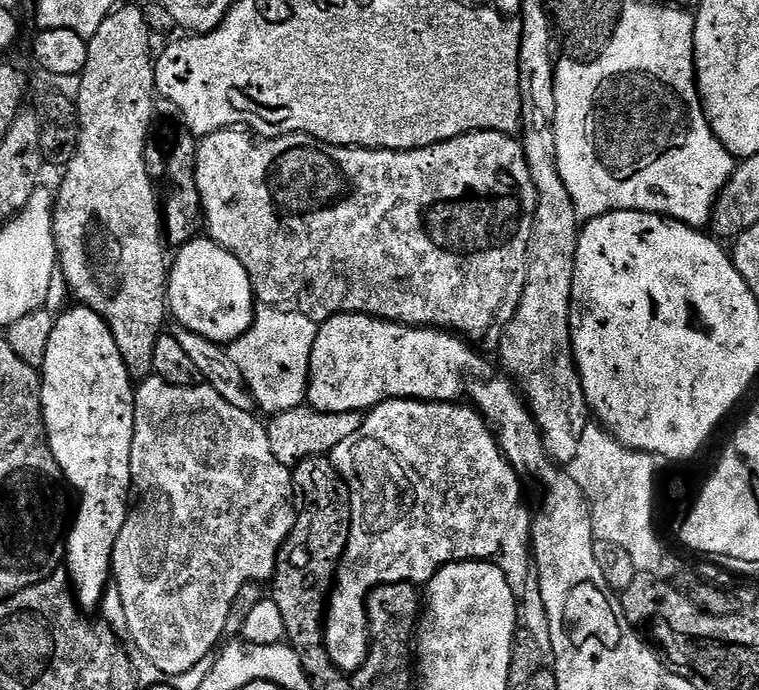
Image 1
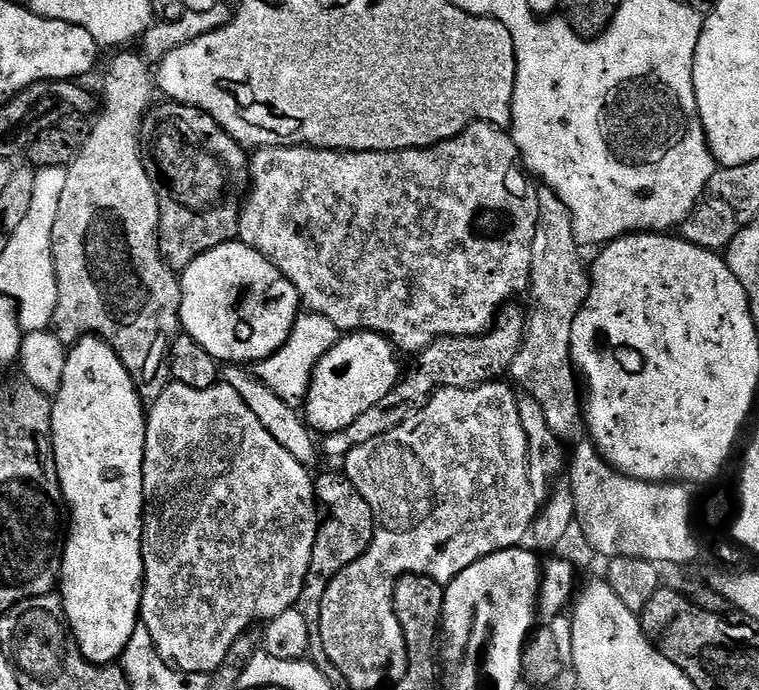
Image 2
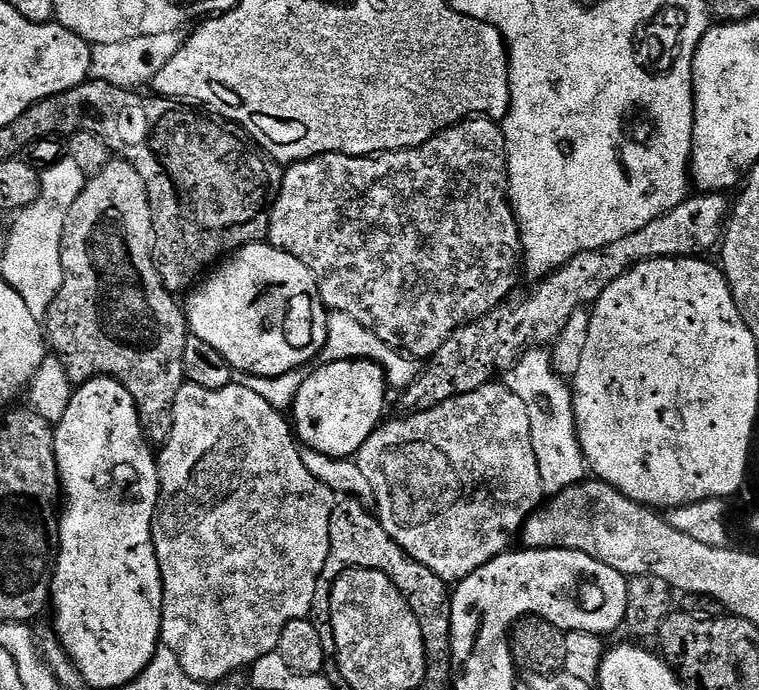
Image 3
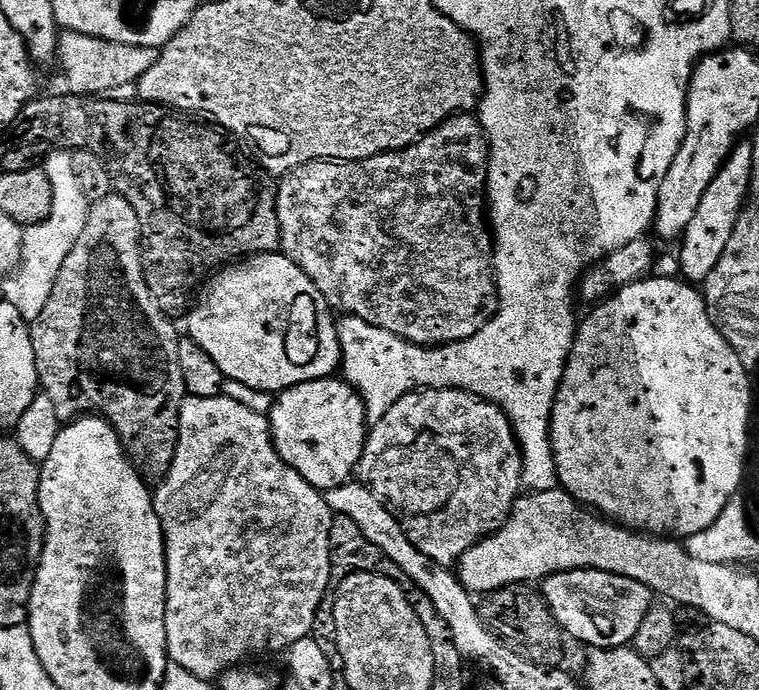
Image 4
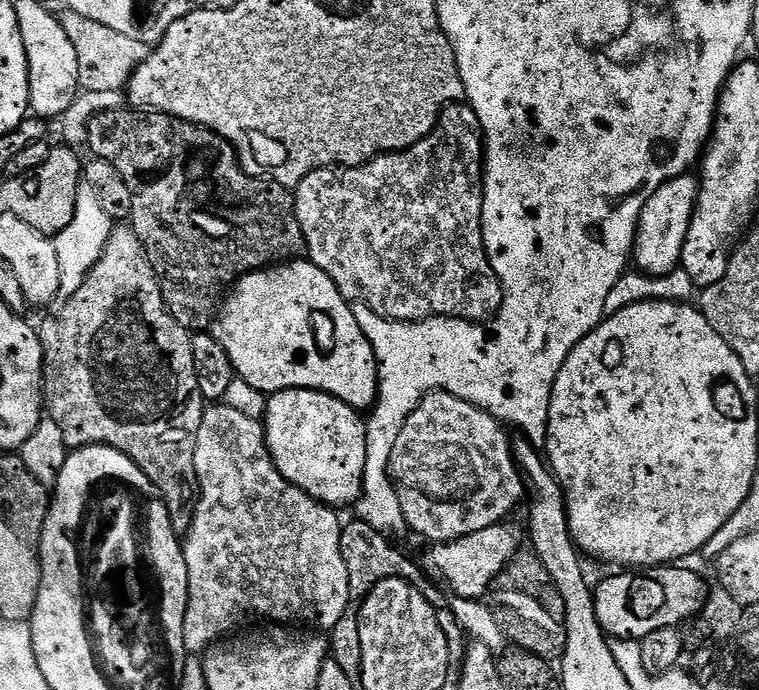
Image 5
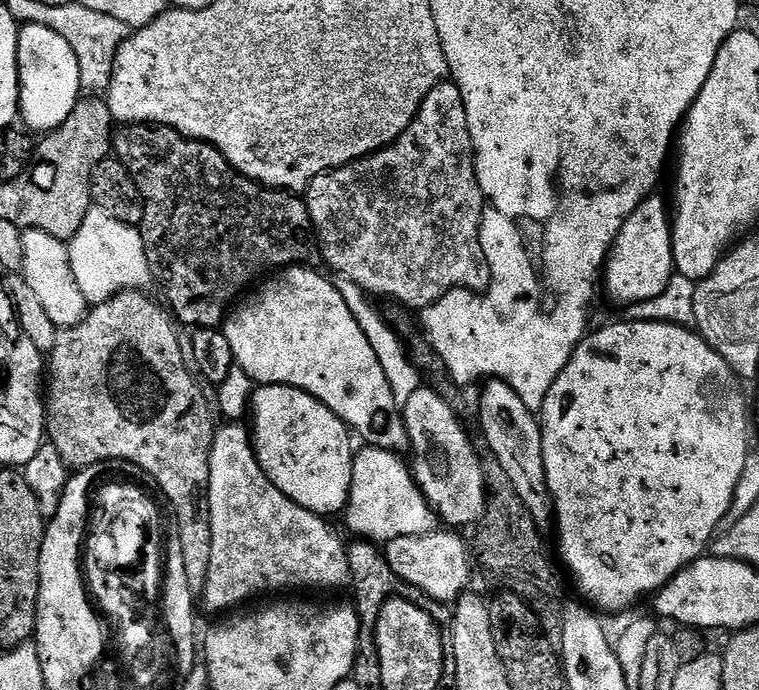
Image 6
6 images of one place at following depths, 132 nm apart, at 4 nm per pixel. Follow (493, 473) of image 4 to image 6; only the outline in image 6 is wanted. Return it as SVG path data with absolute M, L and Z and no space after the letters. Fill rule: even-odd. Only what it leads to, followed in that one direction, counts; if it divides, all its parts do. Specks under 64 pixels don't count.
M421 388L404 402L404 424L408 427L409 437L415 438L414 444L420 448L426 447L428 440L424 435L434 432L435 436L440 438L436 442L437 448L444 450L445 454L448 455L448 461L445 462L444 468L435 468L430 457L420 456L416 461L411 461L410 472L415 476L416 484L424 493L424 498L428 501L432 511L443 523L444 520L448 523L445 525L475 525L479 521L480 515L484 513L486 499L483 463L479 455L476 456L470 452L470 446L464 438L463 432L458 430L454 434L452 427L455 426L456 422L449 414L452 414L451 407L442 401L433 389L430 391L427 388ZM453 434L454 438L450 438ZM416 436L420 437L416 440ZM459 468L461 474L468 479L468 486L462 484L456 472Z

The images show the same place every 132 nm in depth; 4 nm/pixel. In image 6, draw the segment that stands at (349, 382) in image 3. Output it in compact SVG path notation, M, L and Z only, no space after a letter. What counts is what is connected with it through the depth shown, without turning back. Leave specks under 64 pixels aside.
M285 384L257 387L251 396L250 435L262 470L298 506L332 518L348 507L352 493L353 437L343 420L318 398Z

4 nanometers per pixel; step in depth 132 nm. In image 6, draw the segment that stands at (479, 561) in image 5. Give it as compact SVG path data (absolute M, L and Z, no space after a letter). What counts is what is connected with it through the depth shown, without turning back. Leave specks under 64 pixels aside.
M437 530L430 534L422 534L421 536L403 536L402 538L394 538L387 541L386 557L389 566L394 574L400 577L405 585L408 584L412 588L417 588L424 596L429 596L432 600L449 600L455 602L465 595L468 579L472 576L472 564L474 568L474 560L468 557L468 548L464 545L464 540L460 536L455 536L455 531Z

